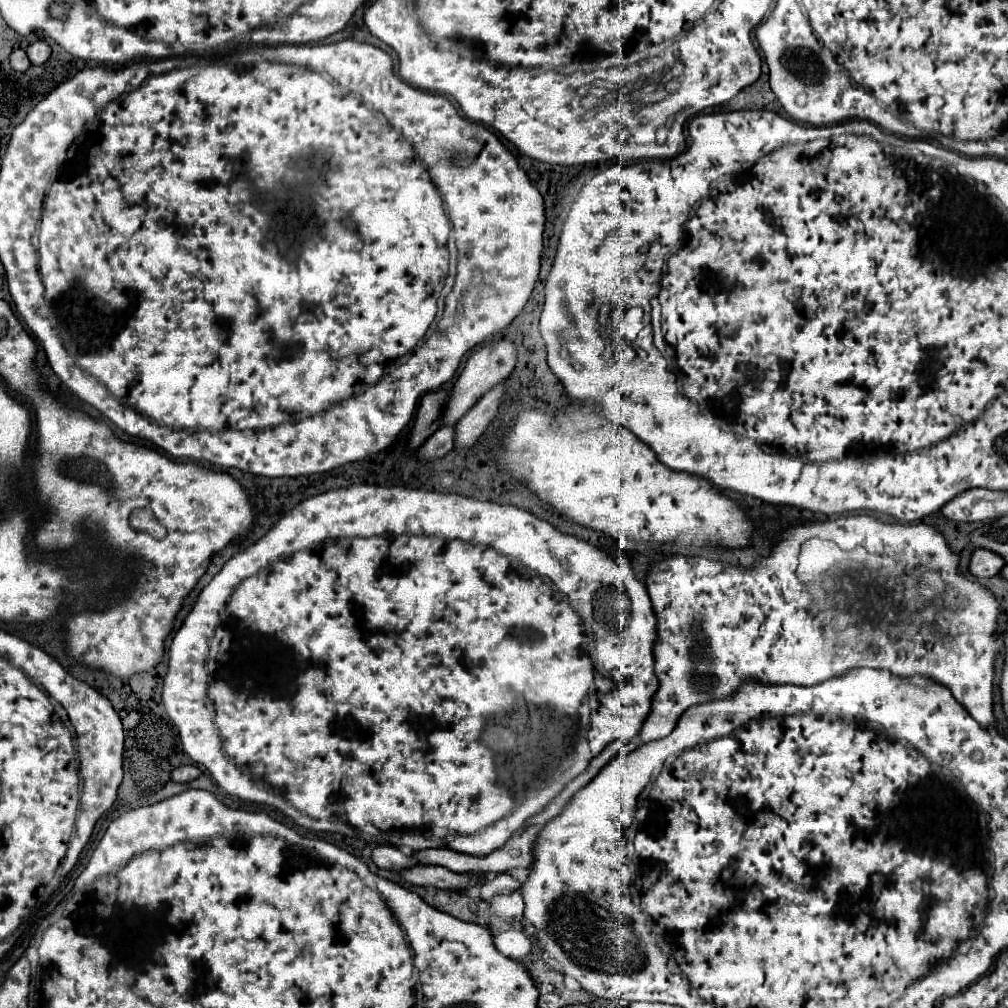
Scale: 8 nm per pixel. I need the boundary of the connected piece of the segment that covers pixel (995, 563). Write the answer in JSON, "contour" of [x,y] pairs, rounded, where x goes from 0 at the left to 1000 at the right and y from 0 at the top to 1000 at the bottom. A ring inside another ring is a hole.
{"contour":[[[966,545],[962,559],[960,559],[960,566],[974,574],[974,572],[986,572],[990,570],[990,566],[996,563],[998,559],[994,557],[992,551],[984,549],[984,547],[976,547],[976,545]]]}

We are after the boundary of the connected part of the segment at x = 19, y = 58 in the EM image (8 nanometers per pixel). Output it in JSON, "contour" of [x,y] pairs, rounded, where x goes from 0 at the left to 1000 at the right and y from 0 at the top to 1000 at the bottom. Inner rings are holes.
{"contour":[[[16,49],[16,51],[10,55],[10,66],[14,66],[14,70],[24,72],[24,70],[30,66],[30,61],[28,61],[28,57],[26,57],[26,51]]]}

